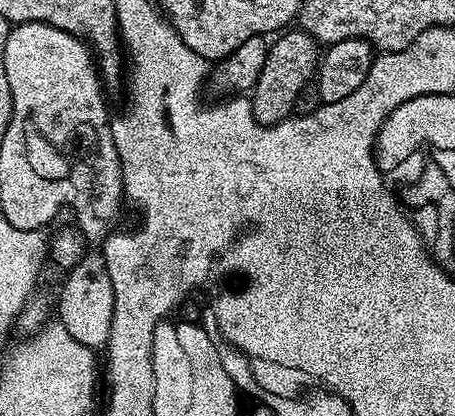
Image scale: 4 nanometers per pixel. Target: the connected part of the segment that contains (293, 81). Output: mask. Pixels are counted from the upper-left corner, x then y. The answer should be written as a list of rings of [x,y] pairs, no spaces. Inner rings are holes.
[[[303,30],[292,31],[281,31],[269,43],[266,66],[262,66],[262,74],[258,74],[258,82],[250,89],[250,103],[254,118],[265,126],[281,124],[283,120],[289,119],[295,113],[298,94],[304,89],[305,84],[313,83],[318,71],[316,40]]]

